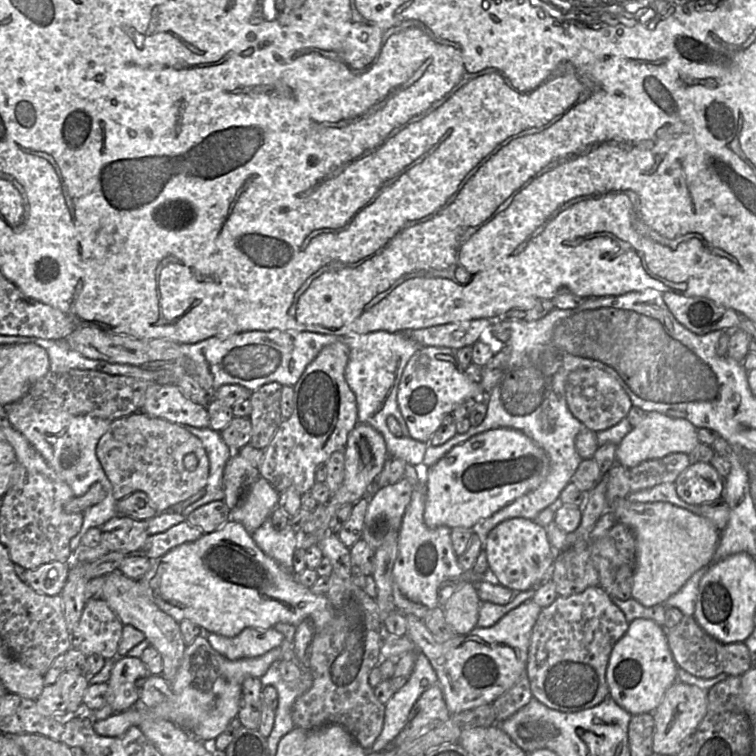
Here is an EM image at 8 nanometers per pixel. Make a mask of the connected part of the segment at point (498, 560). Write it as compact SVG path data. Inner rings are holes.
M513 518L499 523L484 541L489 572L496 582L513 592L537 588L544 581L551 581L556 551L551 546L546 528L533 520Z

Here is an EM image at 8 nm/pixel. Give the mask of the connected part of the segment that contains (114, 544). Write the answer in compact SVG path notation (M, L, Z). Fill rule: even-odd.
M116 516L100 526L101 541L110 552L133 554L141 551L149 536L147 520Z

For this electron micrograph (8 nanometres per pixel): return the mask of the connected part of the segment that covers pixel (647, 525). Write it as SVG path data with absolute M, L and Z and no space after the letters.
M616 501L611 511L616 522L630 527L636 537L632 598L645 607L664 604L687 580L707 565L720 541L721 531L707 518L668 502Z

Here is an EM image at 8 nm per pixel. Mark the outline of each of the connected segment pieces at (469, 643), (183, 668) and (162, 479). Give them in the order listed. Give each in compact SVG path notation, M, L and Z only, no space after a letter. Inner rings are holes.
M529 600L507 613L491 627L476 627L466 635L456 635L438 643L423 619L405 615L407 635L433 666L446 706L452 714L492 704L511 689L526 672L532 629L543 608Z
M202 633L186 645L182 662L170 683L170 695L165 701L151 708L134 706L117 712L94 722L93 729L101 736L117 737L132 726L139 727L146 719L163 719L180 726L202 742L211 744L226 729L228 723L237 717L243 681L248 677L262 677L271 664L279 660L283 660L281 646L259 657L229 660L214 650L206 634Z
M135 412L111 422L109 429L100 438L96 447L96 456L113 487L113 496L121 500L126 496L142 491L149 497L152 507L162 513L171 506L188 499L204 489L208 482L210 465L206 450L199 438L190 433L182 425L162 418ZM193 453L197 459L197 467L189 471L183 462L187 454Z

